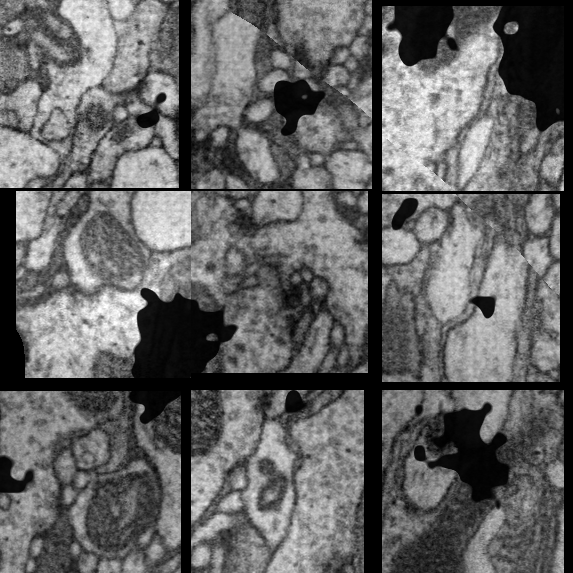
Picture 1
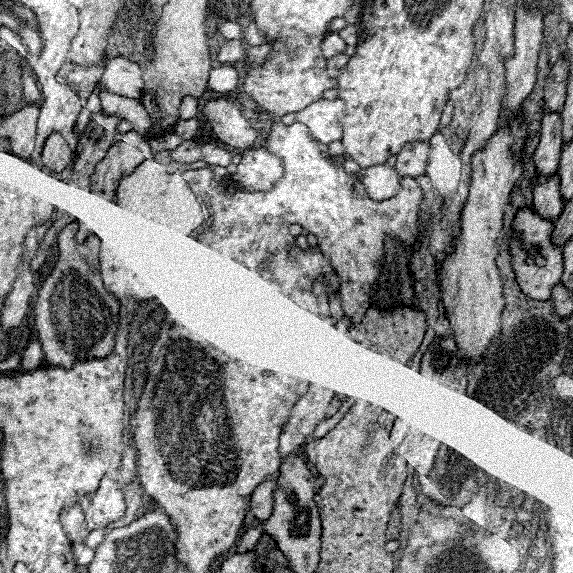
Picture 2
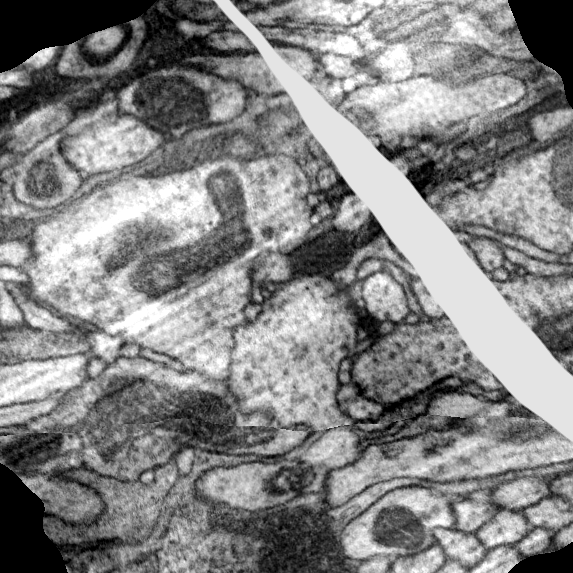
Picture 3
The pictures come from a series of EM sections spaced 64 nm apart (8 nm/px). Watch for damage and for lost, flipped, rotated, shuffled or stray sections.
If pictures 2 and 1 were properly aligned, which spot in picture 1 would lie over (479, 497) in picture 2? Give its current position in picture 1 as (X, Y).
(485, 530)

